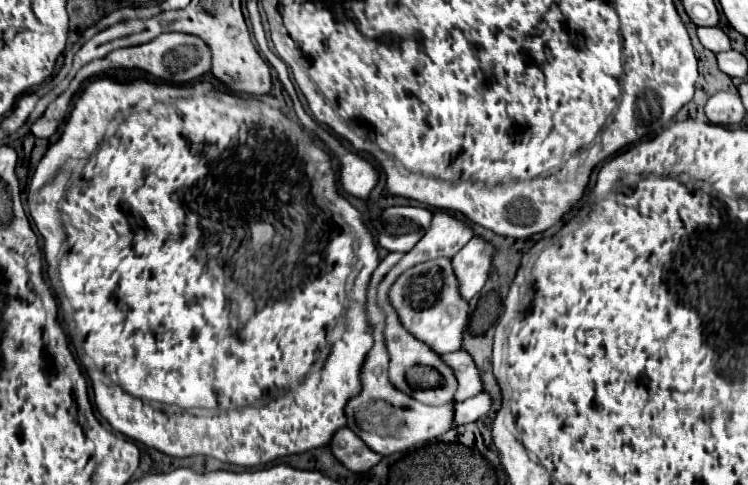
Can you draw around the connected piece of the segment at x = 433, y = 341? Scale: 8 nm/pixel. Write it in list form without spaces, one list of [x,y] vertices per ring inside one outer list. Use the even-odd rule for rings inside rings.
[[[449,258],[429,260],[405,270],[389,288],[389,302],[395,308],[401,326],[427,344],[429,350],[441,356],[461,348],[461,338],[469,318],[469,304],[461,300],[459,284]]]

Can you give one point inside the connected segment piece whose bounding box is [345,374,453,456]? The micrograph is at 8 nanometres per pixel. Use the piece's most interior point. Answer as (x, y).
(397, 423)

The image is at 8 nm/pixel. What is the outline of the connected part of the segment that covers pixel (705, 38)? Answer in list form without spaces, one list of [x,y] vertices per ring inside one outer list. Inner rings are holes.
[[[713,26],[713,28],[697,28],[697,36],[699,36],[699,42],[719,54],[719,52],[725,52],[725,50],[731,50],[731,44],[729,44],[729,38],[725,36],[725,32],[719,28],[719,26]]]

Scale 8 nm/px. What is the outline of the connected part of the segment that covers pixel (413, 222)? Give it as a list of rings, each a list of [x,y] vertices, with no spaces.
[[[393,206],[381,212],[377,244],[387,252],[409,252],[427,232],[433,214],[421,206]]]

